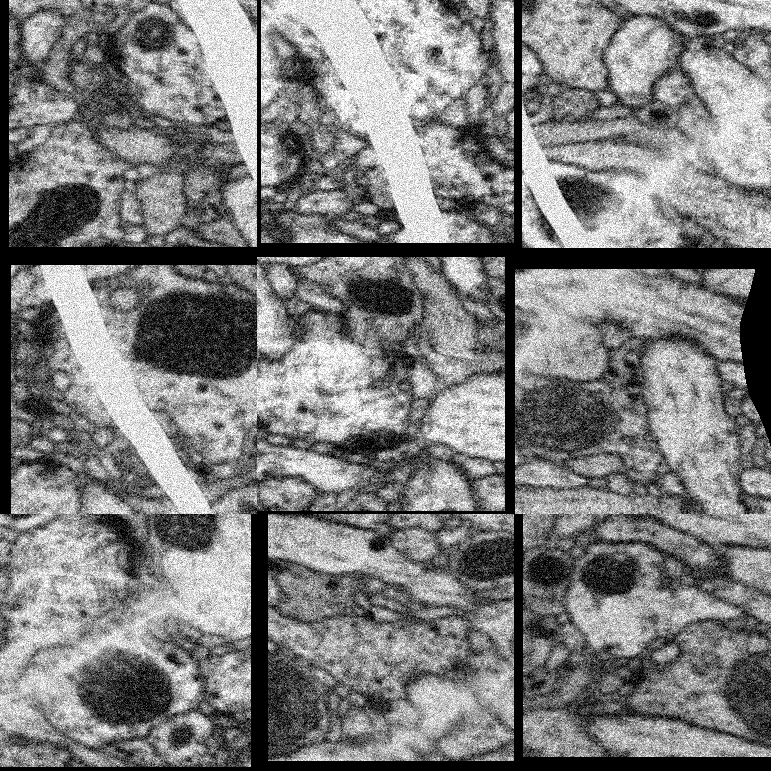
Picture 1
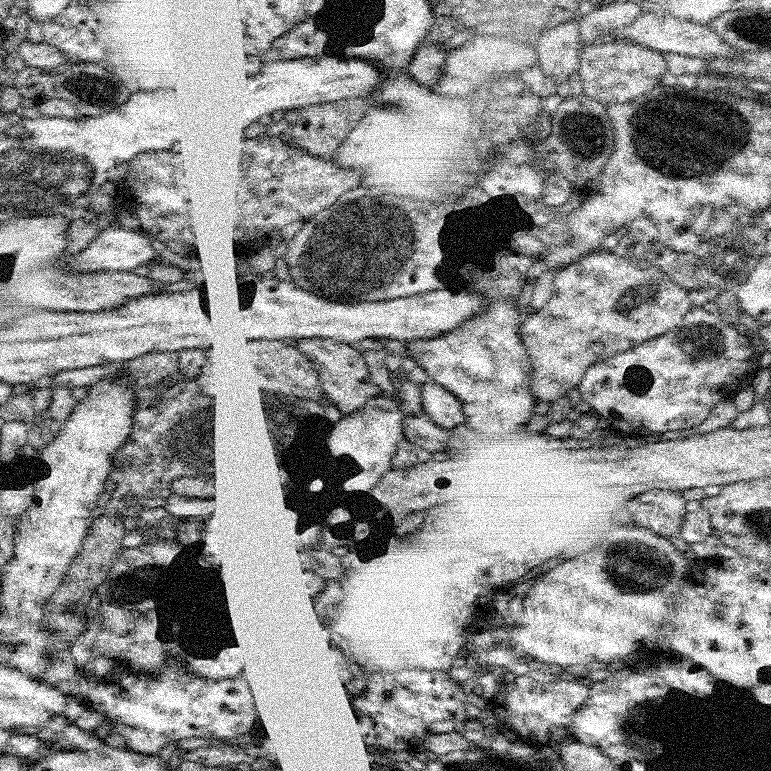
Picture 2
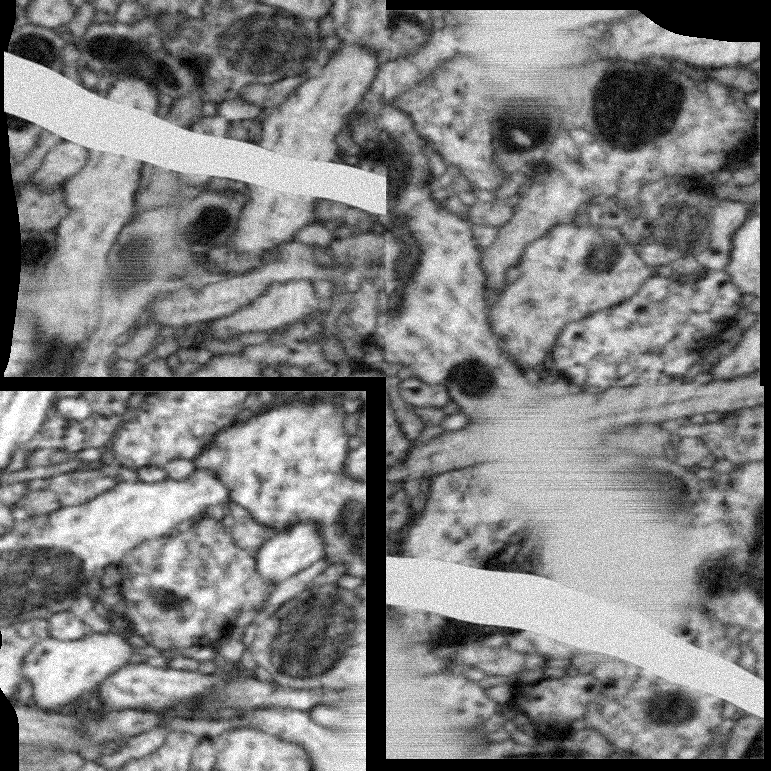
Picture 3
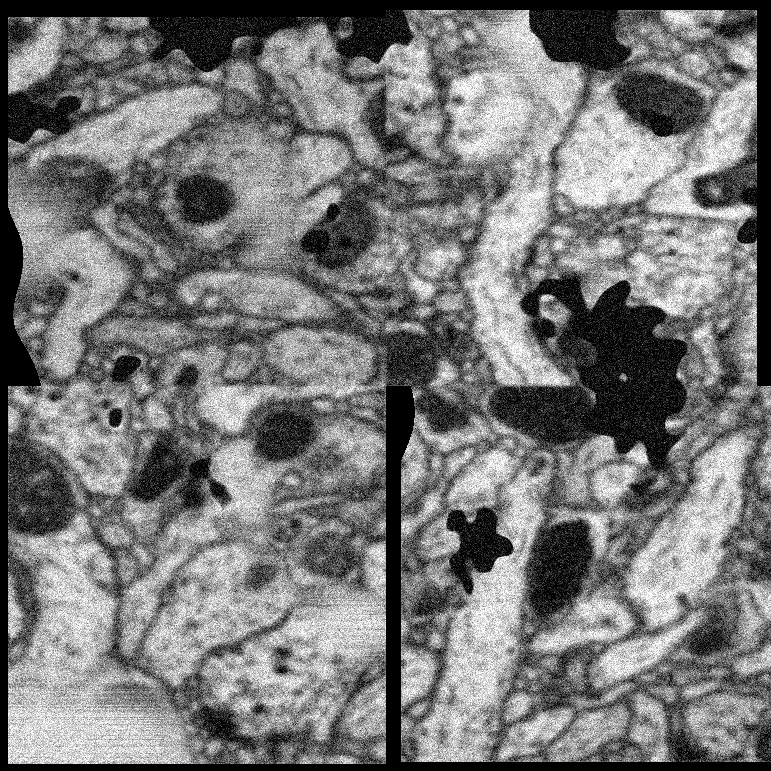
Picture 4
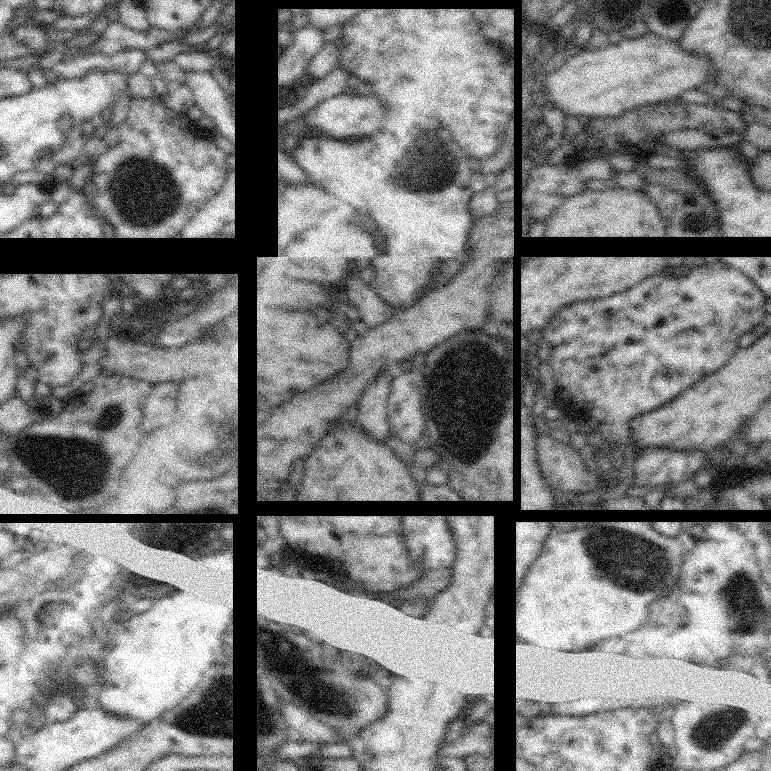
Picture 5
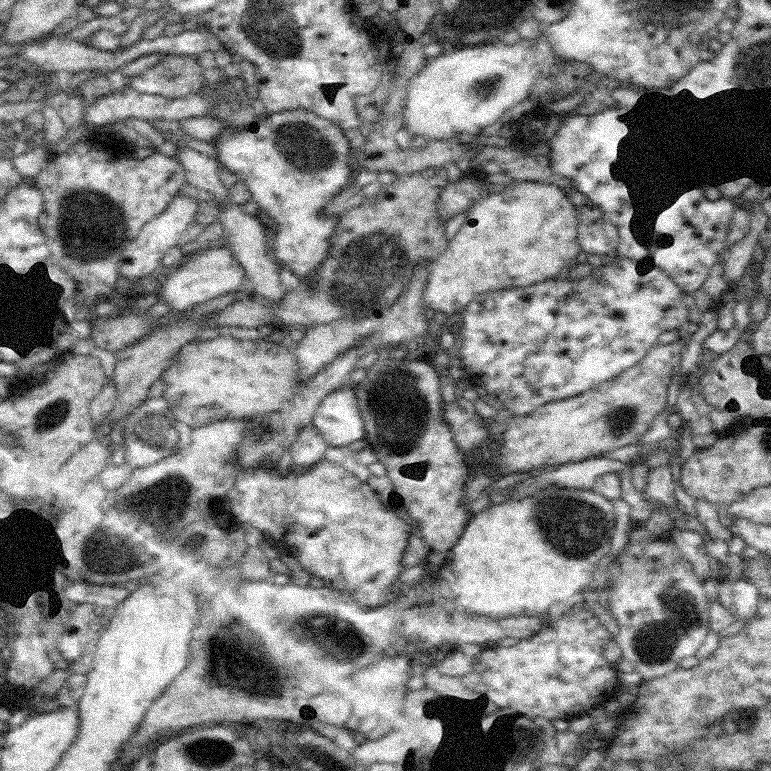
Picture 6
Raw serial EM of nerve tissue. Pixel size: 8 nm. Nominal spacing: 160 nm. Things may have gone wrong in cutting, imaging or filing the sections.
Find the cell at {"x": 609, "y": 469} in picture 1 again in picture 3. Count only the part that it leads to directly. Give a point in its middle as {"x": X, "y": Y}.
{"x": 268, "y": 96}

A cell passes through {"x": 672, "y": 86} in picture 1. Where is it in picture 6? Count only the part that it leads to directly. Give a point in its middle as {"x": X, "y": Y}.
{"x": 338, "y": 417}

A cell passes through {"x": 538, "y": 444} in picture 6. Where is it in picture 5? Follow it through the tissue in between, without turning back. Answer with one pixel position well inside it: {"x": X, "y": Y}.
{"x": 712, "y": 411}

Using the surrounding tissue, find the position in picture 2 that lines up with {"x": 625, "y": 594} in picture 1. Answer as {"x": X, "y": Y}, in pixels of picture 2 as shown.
{"x": 523, "y": 151}

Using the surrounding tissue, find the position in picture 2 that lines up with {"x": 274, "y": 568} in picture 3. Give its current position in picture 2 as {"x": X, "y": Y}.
{"x": 327, "y": 177}

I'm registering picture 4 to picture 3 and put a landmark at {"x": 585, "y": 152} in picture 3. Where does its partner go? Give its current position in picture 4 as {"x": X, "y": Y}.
{"x": 235, "y": 480}

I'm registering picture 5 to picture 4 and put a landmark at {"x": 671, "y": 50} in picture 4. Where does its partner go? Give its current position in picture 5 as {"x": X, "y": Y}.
{"x": 642, "y": 491}

